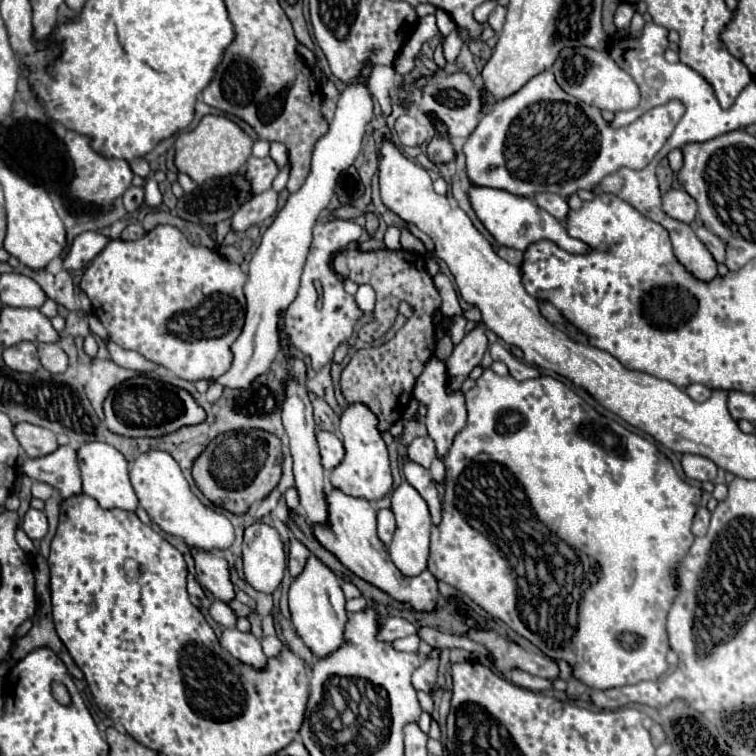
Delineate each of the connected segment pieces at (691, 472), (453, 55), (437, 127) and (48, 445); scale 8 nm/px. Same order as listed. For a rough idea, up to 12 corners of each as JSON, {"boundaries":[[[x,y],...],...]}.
{"boundaries":[[[682,456],[684,474],[692,480],[714,480],[716,464],[706,456]],[[458,28],[452,30],[444,42],[444,56],[448,62],[458,58],[462,36]],[[430,116],[434,136],[428,156],[434,164],[450,162],[456,150],[448,140],[448,128]],[[34,424],[14,434],[28,458],[52,454],[56,434]]]}

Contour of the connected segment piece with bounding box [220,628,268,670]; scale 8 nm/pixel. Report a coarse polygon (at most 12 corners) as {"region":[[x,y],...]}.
{"region":[[226,628],[220,644],[234,658],[264,670],[260,640]]}

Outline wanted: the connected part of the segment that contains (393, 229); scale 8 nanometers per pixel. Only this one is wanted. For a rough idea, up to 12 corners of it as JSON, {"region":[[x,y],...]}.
{"region":[[388,226],[388,250],[400,250],[400,226]]}

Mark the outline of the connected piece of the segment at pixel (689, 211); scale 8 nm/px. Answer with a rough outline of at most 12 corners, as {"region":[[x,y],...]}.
{"region":[[668,190],[662,210],[690,224],[698,206],[686,190]]}

